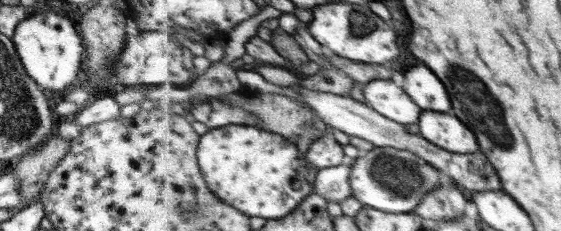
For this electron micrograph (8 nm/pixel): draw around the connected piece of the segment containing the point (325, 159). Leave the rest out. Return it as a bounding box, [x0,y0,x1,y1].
[306,133,346,171]

